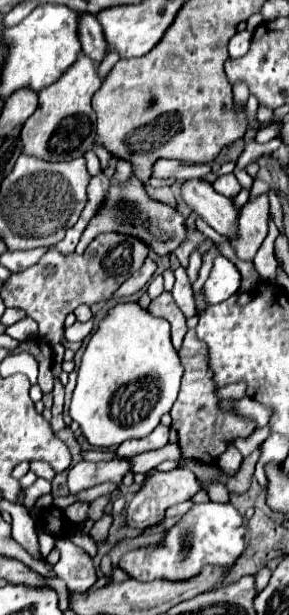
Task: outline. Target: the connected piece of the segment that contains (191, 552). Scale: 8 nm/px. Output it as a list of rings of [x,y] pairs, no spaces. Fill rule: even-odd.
[[[195,503],[187,515],[183,515],[161,541],[147,547],[127,551],[117,567],[137,581],[185,581],[201,573],[205,565],[217,565],[231,569],[245,551],[245,527],[239,511],[231,503]]]

